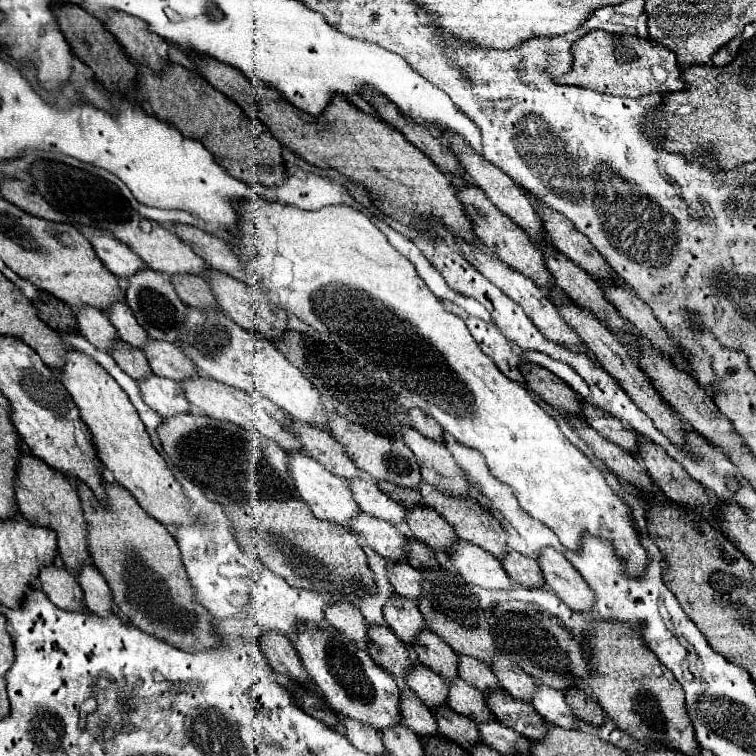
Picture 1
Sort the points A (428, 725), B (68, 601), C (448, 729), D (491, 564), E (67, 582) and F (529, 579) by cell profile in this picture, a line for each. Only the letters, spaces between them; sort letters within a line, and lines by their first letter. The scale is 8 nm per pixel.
A
B E
C
D
F

